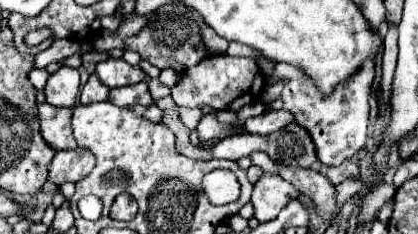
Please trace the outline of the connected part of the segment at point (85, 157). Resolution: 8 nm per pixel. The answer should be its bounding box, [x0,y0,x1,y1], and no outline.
[48,148,94,186]

